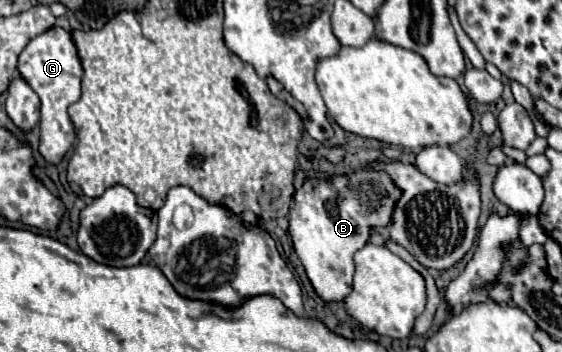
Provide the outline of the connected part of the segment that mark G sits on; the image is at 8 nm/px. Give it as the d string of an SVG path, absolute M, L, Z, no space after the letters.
M54 26L44 34L36 36L28 42L28 46L18 56L18 72L20 78L26 80L26 84L40 96L40 146L38 152L44 160L50 164L60 164L64 154L74 148L76 132L72 126L72 120L68 116L70 102L76 102L80 98L80 78L82 78L82 66L76 54L76 46L70 38L70 32Z

